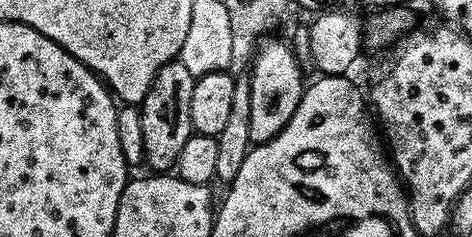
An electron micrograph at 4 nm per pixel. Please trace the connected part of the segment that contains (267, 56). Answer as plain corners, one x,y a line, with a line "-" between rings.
277,40
264,44
256,49
251,61
251,71
247,76
251,94
251,138
254,145
274,140
285,129
307,87
306,81
301,81
301,68
287,45
280,44

